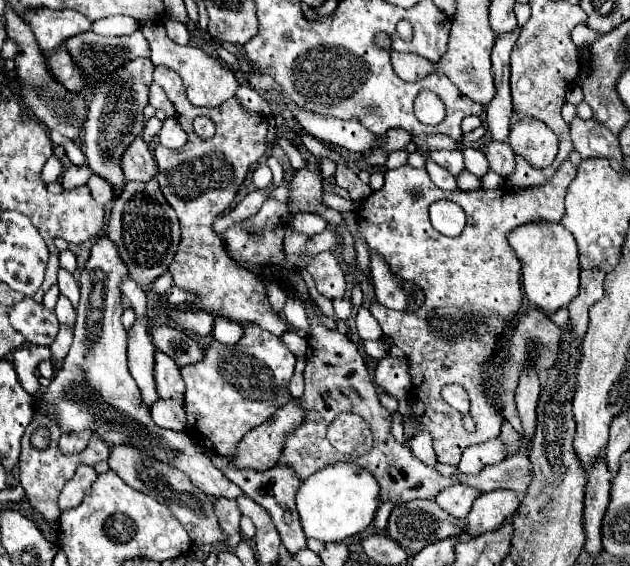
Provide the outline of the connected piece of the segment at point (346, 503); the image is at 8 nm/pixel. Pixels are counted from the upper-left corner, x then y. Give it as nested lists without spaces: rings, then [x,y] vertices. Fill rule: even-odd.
[[[353,463],[329,465],[309,479],[301,481],[301,487],[295,495],[297,513],[305,537],[319,539],[323,543],[339,543],[347,537],[363,533],[375,517],[377,511],[377,481],[363,467]]]

